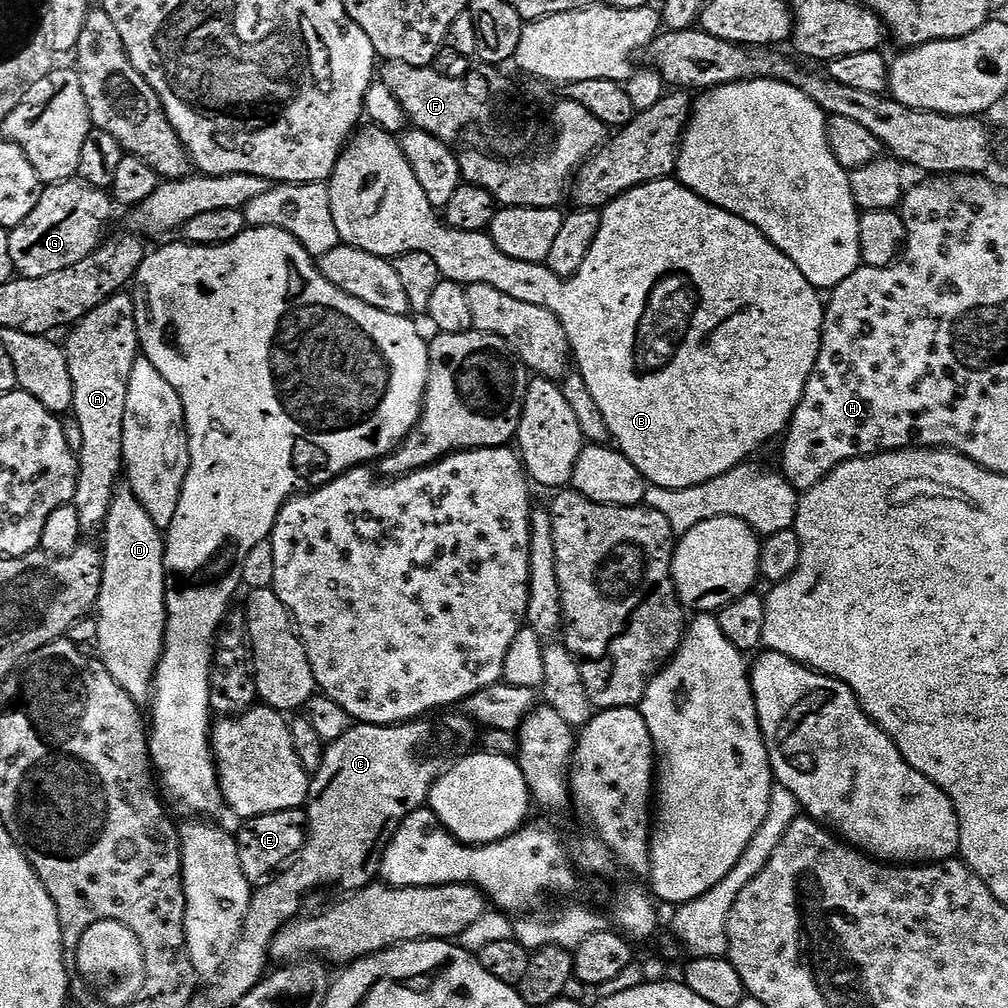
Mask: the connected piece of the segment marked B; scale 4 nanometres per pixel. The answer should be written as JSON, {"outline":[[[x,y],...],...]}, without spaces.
{"outline":[[[361,127],[349,139],[344,151],[340,153],[336,169],[328,184],[330,210],[334,210],[334,226],[338,226],[341,241],[358,250],[366,250],[370,254],[385,258],[395,258],[407,252],[430,254],[430,258],[434,258],[434,263],[438,265],[443,279],[453,280],[455,284],[465,286],[470,284],[494,286],[494,290],[502,290],[502,294],[510,294],[510,298],[518,298],[518,302],[530,302],[534,306],[550,309],[566,330],[568,345],[572,347],[571,359],[581,378],[585,380],[590,394],[594,396],[595,402],[598,402],[598,410],[606,420],[615,447],[619,448],[626,458],[630,458],[634,466],[638,466],[638,470],[649,485],[673,489],[710,482],[720,475],[726,475],[728,471],[734,470],[749,458],[755,457],[752,455],[763,444],[770,443],[776,435],[779,437],[791,424],[794,410],[798,410],[798,402],[802,402],[806,382],[810,382],[810,374],[818,362],[825,307],[818,302],[818,289],[804,277],[802,270],[798,270],[798,266],[790,262],[790,258],[786,258],[786,254],[782,254],[782,250],[778,250],[778,246],[770,243],[750,222],[706,202],[698,194],[690,191],[685,184],[681,184],[679,179],[655,180],[622,194],[613,204],[606,205],[600,212],[598,238],[594,238],[594,246],[590,246],[586,254],[586,262],[582,262],[578,274],[563,280],[548,269],[547,263],[522,262],[518,258],[510,258],[510,254],[502,254],[502,250],[494,246],[492,237],[487,231],[467,232],[449,228],[438,215],[437,209],[433,208],[426,198],[418,178],[414,178],[414,170],[402,154],[399,139],[393,133],[384,132],[381,128],[367,127]]]}

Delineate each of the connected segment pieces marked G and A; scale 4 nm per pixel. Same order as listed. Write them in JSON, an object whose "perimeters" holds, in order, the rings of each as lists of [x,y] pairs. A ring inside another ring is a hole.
{"perimeters":[[[[79,178],[47,185],[26,222],[9,231],[13,269],[26,278],[42,278],[42,274],[54,274],[54,270],[66,270],[74,262],[82,262],[104,243],[112,208],[114,201],[105,189],[90,186]]],[[[128,294],[112,296],[102,302],[102,306],[86,313],[68,334],[66,351],[70,380],[74,382],[71,415],[78,426],[82,426],[74,507],[78,510],[81,529],[88,533],[95,528],[97,531],[107,520],[110,502],[124,472],[122,430],[126,418],[126,390],[130,390],[130,370],[134,370],[134,362],[141,355],[138,309]]]]}

